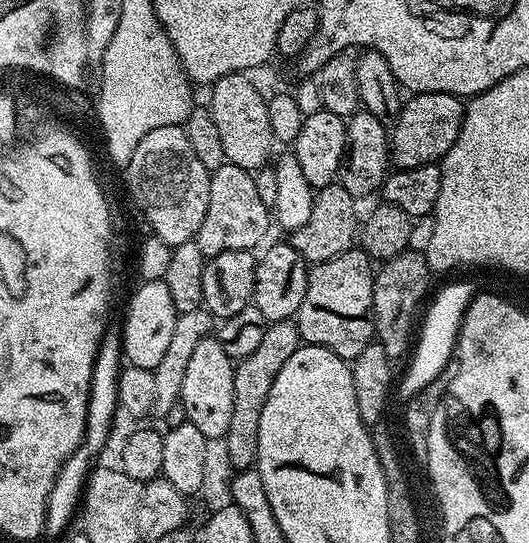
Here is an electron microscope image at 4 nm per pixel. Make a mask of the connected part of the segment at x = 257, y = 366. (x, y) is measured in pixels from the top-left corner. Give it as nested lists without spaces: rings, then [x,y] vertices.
[[[294,320],[272,321],[261,338],[261,344],[251,354],[238,358],[233,379],[233,419],[225,438],[227,461],[232,465],[232,470],[249,469],[256,464],[259,455],[261,410],[265,407],[265,399],[269,399],[273,379],[277,379],[281,367],[285,367],[289,355],[293,355],[293,351],[297,351],[300,344],[299,327]]]

